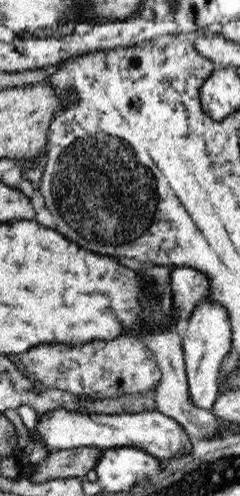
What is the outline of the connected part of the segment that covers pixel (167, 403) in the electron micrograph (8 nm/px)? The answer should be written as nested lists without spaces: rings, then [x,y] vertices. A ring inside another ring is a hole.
[[[153,329],[153,331],[143,331],[141,333],[144,345],[151,351],[161,372],[161,379],[156,385],[155,401],[156,410],[167,417],[171,417],[179,422],[183,431],[189,436],[191,441],[222,439],[220,431],[224,426],[221,419],[214,416],[212,410],[199,409],[190,398],[189,386],[184,362],[184,350],[182,349],[182,339],[174,333],[172,329]]]

